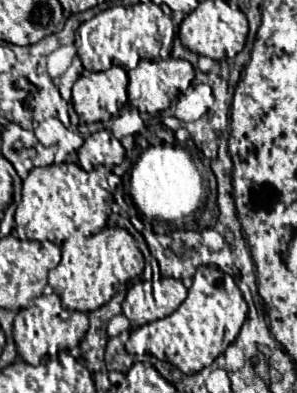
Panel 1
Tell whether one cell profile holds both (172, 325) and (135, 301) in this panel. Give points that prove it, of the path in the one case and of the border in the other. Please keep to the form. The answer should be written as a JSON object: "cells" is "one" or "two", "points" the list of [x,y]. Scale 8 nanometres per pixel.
{"cells":"two","points":[[133,328],[171,316],[188,296],[188,286]]}

